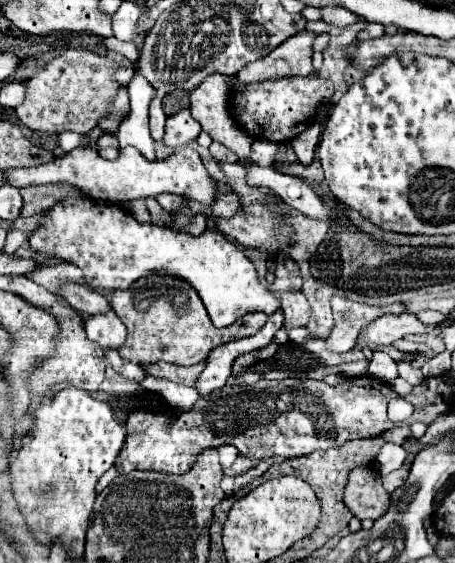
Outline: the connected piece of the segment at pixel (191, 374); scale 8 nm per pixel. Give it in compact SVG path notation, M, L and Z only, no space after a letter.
M207 359L194 365L194 367L178 367L178 365L170 365L170 363L152 363L150 367L144 367L144 371L148 375L154 375L154 377L164 377L164 379L170 379L174 383L194 387L196 379L200 377L200 373L206 367L206 361Z

